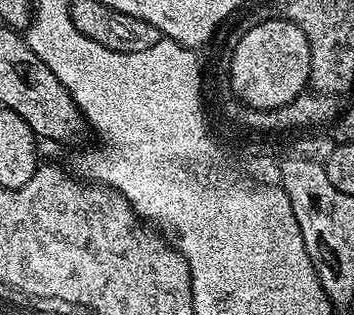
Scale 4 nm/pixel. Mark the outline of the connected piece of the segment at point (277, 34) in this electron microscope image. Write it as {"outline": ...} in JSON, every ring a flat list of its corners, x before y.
{"outline":[[263,20,244,30,229,60,229,84,237,100,247,107,268,110,291,102,306,91,311,54,299,26,286,20]]}

